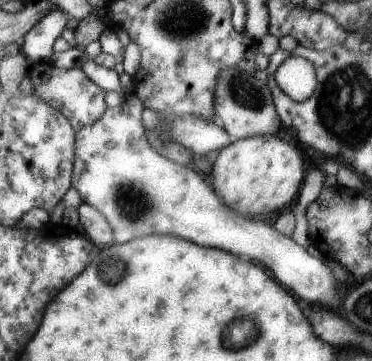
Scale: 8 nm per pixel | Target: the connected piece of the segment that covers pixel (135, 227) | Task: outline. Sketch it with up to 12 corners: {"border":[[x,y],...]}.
{"border":[[138,96],[76,130],[72,187],[115,244],[258,260],[304,304],[339,283],[271,221],[162,156]]}

